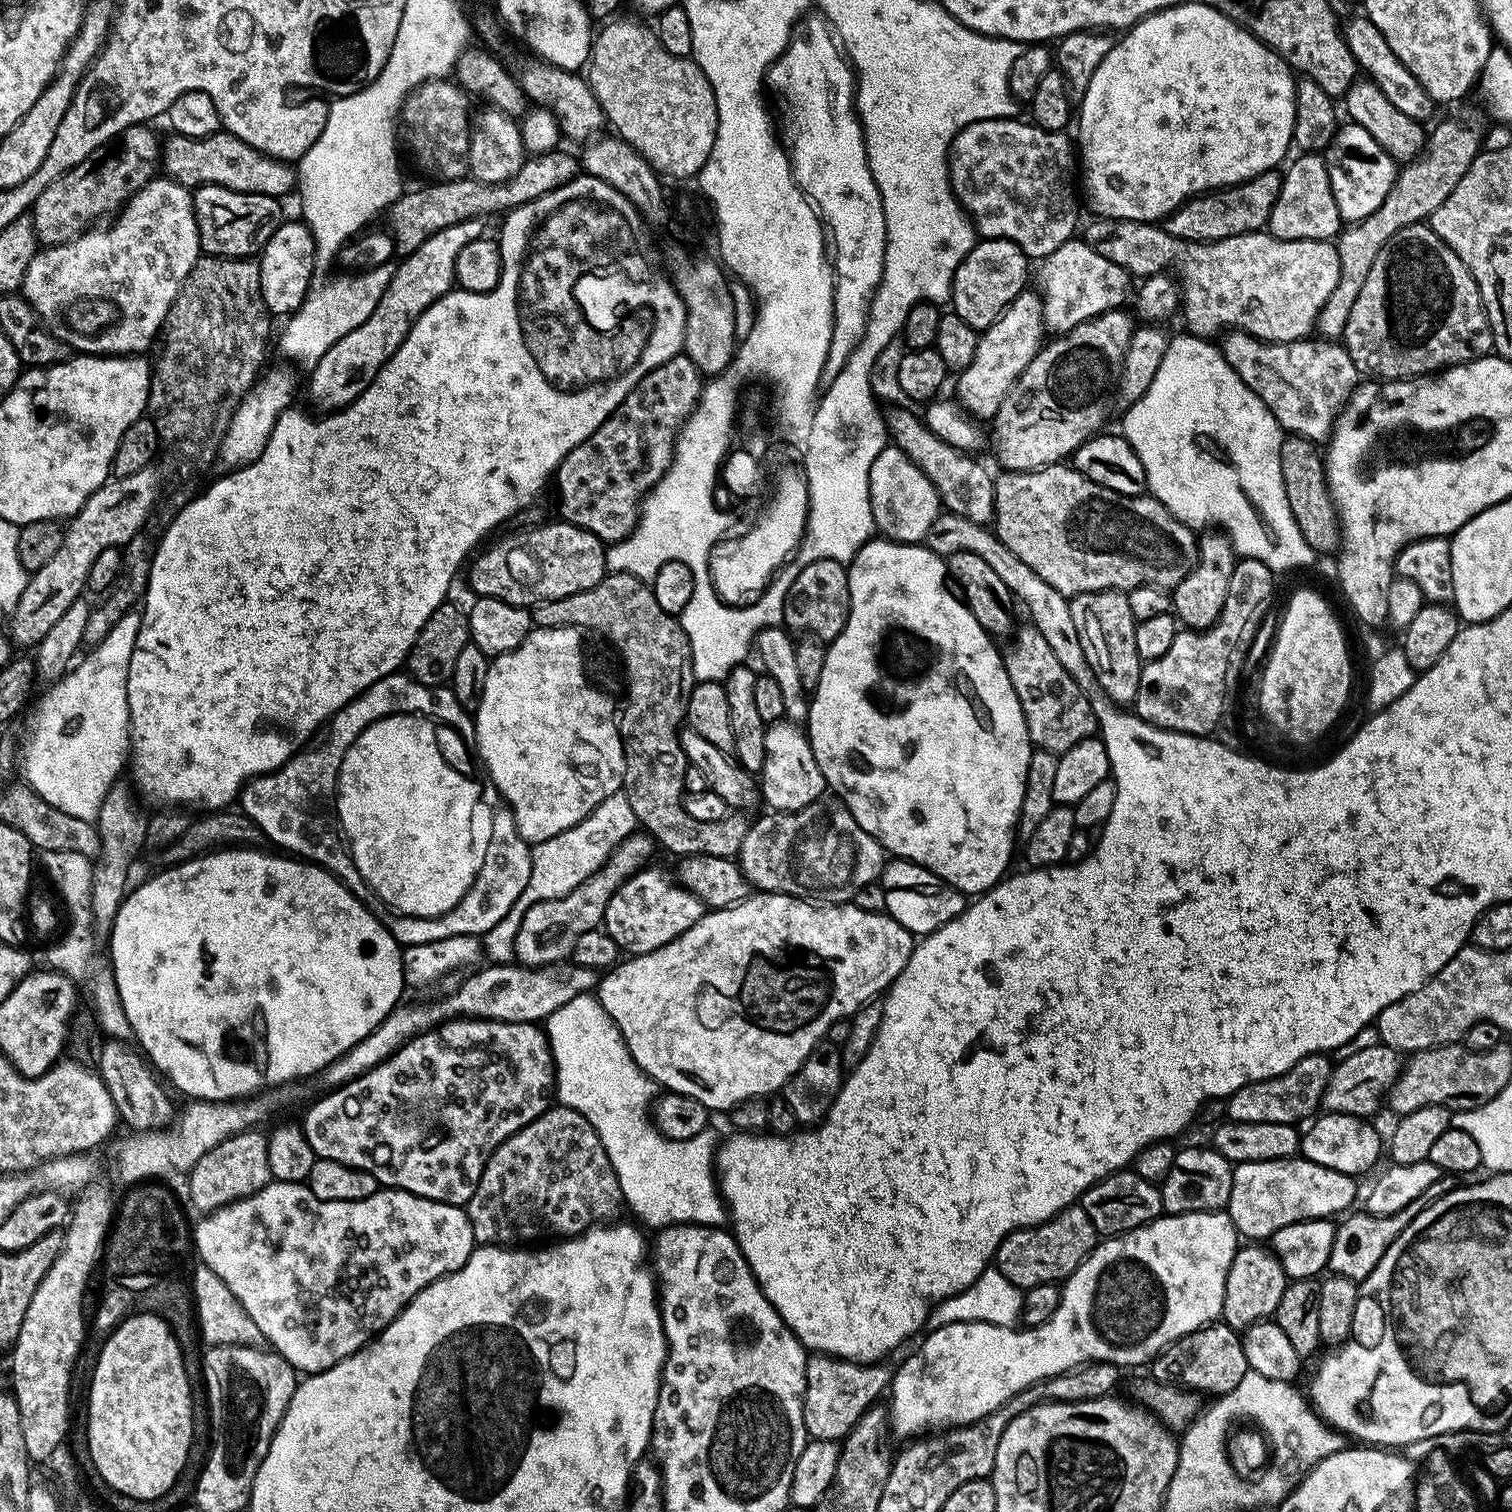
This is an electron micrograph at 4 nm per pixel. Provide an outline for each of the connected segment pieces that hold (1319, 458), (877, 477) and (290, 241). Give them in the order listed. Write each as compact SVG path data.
M1295 434L1285 435L1282 442L1282 482L1286 486L1286 500L1290 502L1290 512L1302 530L1302 536L1312 547L1313 553L1335 553L1342 539L1340 518L1336 514L1336 503L1328 489L1328 475L1324 469L1324 456L1318 449L1317 441Z
M886 446L870 466L870 506L872 523L881 537L897 544L918 544L927 537L942 505L936 488L911 458L895 446Z
M299 219L282 222L274 230L274 238L266 242L264 251L259 253L260 273L262 274L262 298L273 317L287 317L304 305L310 289L313 287L312 267L318 264L316 239L312 237L307 223Z

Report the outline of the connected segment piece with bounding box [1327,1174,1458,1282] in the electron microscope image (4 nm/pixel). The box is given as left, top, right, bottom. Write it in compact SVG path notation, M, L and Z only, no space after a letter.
M1444 1174L1441 1175L1438 1182L1434 1182L1434 1186L1430 1186L1430 1190L1422 1190L1422 1194L1418 1194L1418 1198L1414 1198L1414 1202L1410 1202L1410 1206L1398 1210L1398 1214L1372 1216L1368 1211L1360 1210L1360 1212L1353 1211L1351 1214L1345 1215L1336 1224L1334 1246L1330 1250L1327 1271L1342 1278L1350 1278L1357 1282L1364 1281L1372 1273L1374 1266L1378 1266L1382 1254L1386 1254L1386 1250L1394 1242L1394 1238L1398 1238L1398 1234L1402 1234L1402 1230L1406 1230L1406 1226L1410 1226L1410 1222L1414 1222L1414 1218L1418 1218L1420 1211L1457 1187L1457 1177L1452 1174Z

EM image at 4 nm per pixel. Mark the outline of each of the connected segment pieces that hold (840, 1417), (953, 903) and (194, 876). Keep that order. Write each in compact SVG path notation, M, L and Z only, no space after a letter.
M812 1354L808 1357L806 1366L806 1390L804 1391L804 1425L809 1437L813 1440L843 1441L850 1429L856 1425L858 1418L877 1403L880 1395L885 1395L891 1385L894 1375L893 1369L887 1368L887 1363L855 1364L849 1360L835 1360L833 1356Z
M889 859L878 882L886 894L884 912L906 926L906 930L916 938L929 936L934 930L946 926L946 922L961 916L966 907L965 893L909 860Z
M259 847L250 848L227 848L221 852L211 852L209 856L199 856L193 860L187 860L181 864L173 864L165 867L165 872L160 872L157 876L149 878L145 884L140 884L131 889L128 895L120 904L119 914L112 927L112 952L110 951L110 963L112 973L116 976L116 985L118 986L118 994L122 998L122 1004L126 1006L126 1016L130 1018L130 1026L135 1043L138 1045L139 1051L150 1061L157 1073L162 1074L163 1079L167 1081L173 1089L177 1088L180 1092L185 1092L188 1098L192 1100L242 1100L250 1096L256 1095L257 1092L263 1092L266 1088L275 1088L278 1084L286 1084L295 1081L295 1076L312 1076L315 1077L326 1066L330 1066L332 1062L340 1056L346 1054L348 1050L353 1048L358 1042L362 1042L362 1038L369 1036L374 1029L385 1018L392 1013L393 1010L401 1003L400 995L406 992L406 985L403 978L403 958L401 956L401 945L397 944L396 939L384 927L384 924L366 907L359 898L350 891L344 881L337 876L332 875L327 868L320 867L319 864L305 862L300 858L293 858L288 854L277 854L272 852L259 852Z

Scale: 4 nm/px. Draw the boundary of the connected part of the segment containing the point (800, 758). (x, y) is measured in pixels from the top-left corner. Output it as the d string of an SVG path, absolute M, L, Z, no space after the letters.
M785 718L768 725L766 762L758 773L758 779L763 803L778 812L802 810L825 795L824 775L822 770L818 770L818 762L814 762L814 750L810 750L810 742L799 723Z

